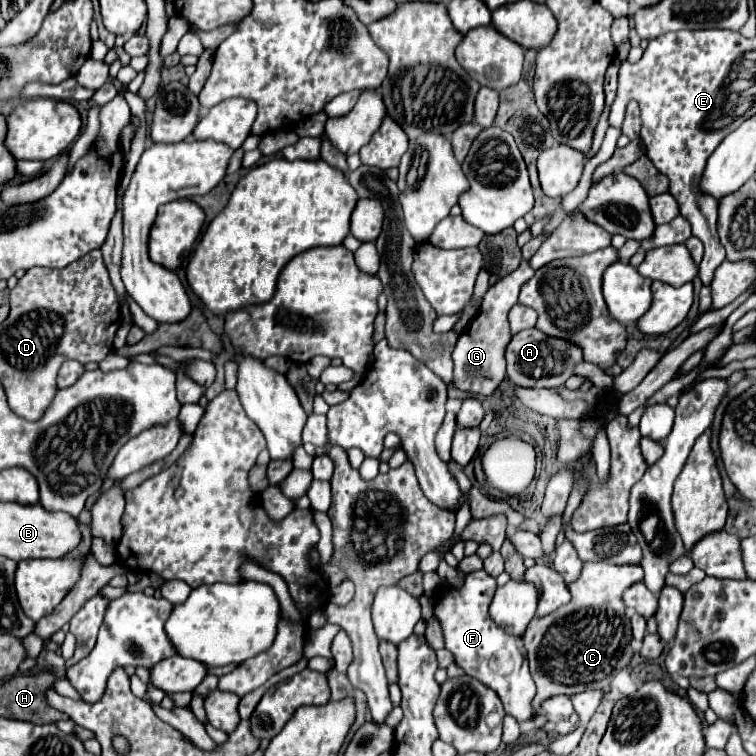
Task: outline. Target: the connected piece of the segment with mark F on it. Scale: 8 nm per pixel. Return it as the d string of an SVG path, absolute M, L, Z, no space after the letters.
M483 569L467 573L461 587L447 587L441 591L439 599L433 603L433 613L443 629L445 649L453 653L455 663L469 677L491 687L499 695L505 713L521 723L535 717L535 709L531 705L535 697L535 683L529 673L523 639L509 635L489 617L489 605L495 589L495 577Z

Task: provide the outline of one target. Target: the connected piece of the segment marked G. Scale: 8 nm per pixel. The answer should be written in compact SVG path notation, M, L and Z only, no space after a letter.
M521 261L521 265L503 277L497 285L493 285L485 297L481 313L475 317L475 321L459 335L455 349L453 349L453 385L467 393L481 393L491 395L497 385L505 379L505 347L511 339L511 329L507 323L509 309L517 303L521 287L535 275L535 269L529 265L529 261Z

